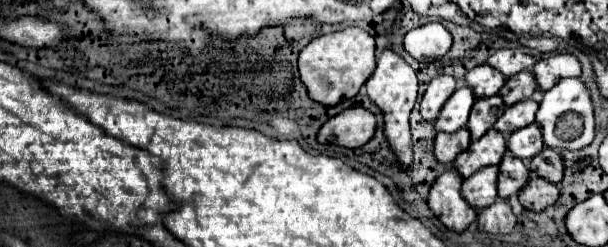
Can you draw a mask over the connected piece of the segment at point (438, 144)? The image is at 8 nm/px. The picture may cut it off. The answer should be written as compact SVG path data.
M461 128L457 130L455 134L437 134L433 146L435 146L435 158L441 162L441 164L451 164L459 152L467 150L469 146L469 130L467 128Z

